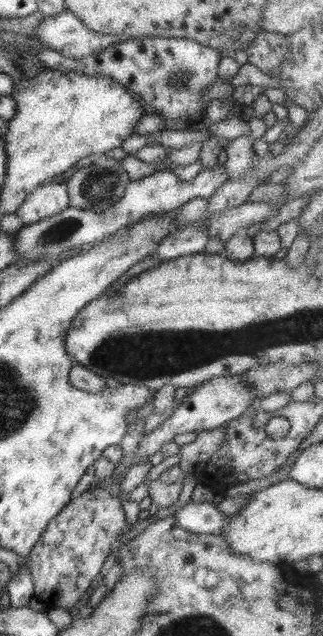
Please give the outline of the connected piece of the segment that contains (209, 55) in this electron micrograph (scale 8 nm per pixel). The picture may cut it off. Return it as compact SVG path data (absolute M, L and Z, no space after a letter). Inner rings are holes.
M145 37L116 42L101 52L82 59L68 59L59 51L38 48L37 59L45 69L66 73L75 71L90 77L105 75L121 83L130 93L136 93L141 101L143 115L157 113L167 119L191 119L195 113L206 113L200 102L202 93L218 79L218 63L225 55L219 49L198 43L190 38Z

